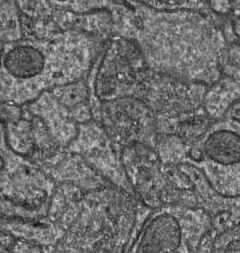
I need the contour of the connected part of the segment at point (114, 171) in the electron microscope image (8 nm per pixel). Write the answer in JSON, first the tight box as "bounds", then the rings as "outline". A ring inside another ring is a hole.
{"bounds":[68,119,136,196],"outline":[[[93,119],[77,124],[78,134],[68,144],[68,155],[79,154],[110,185],[136,196],[122,162],[123,146],[112,140],[102,124]]]}

